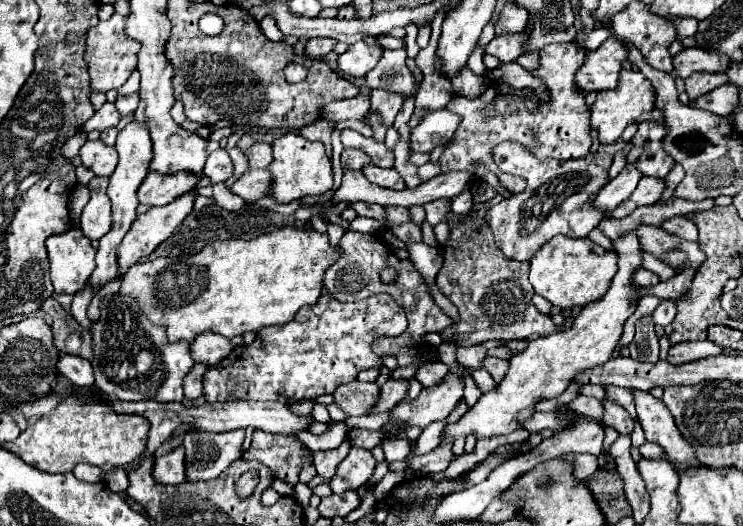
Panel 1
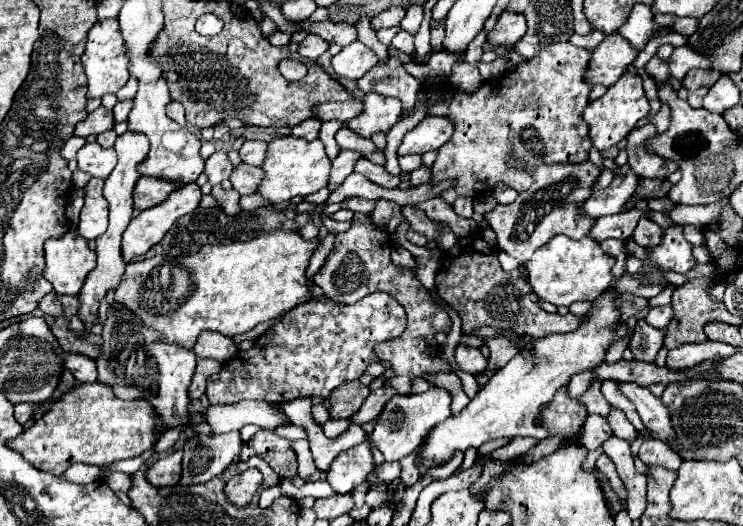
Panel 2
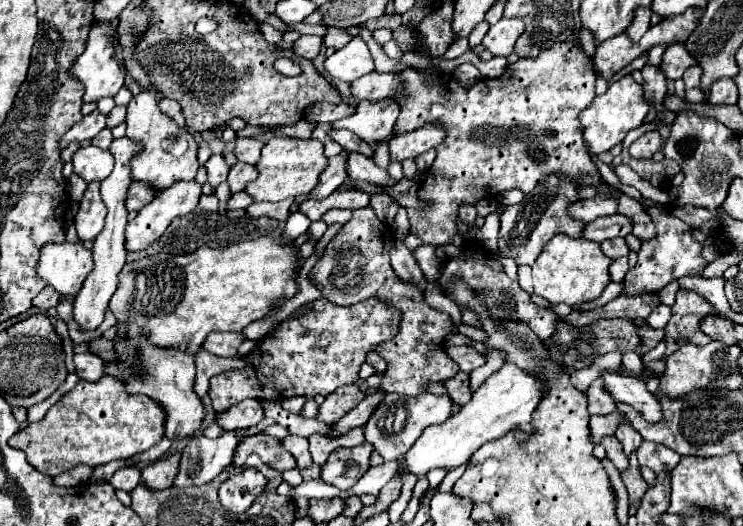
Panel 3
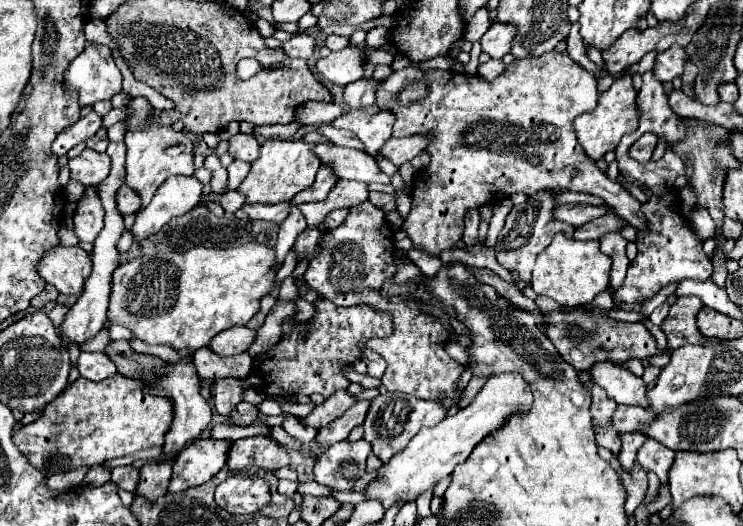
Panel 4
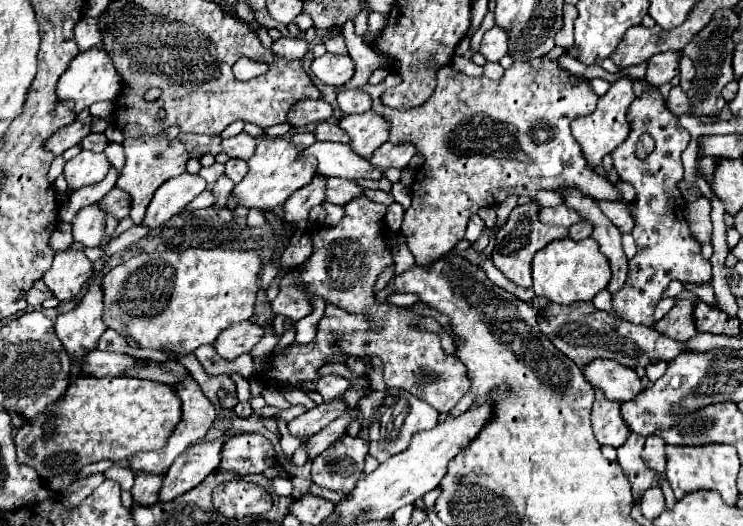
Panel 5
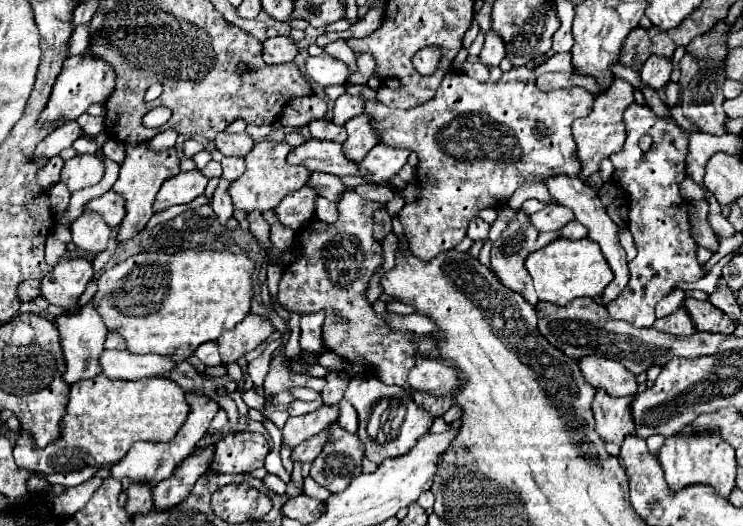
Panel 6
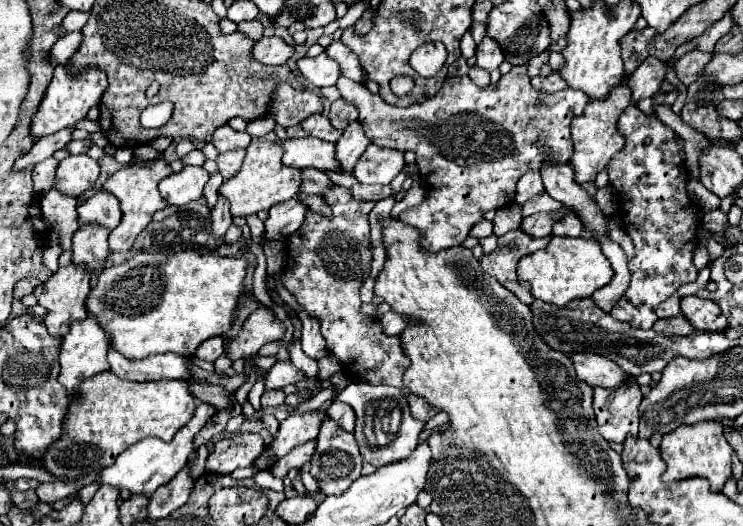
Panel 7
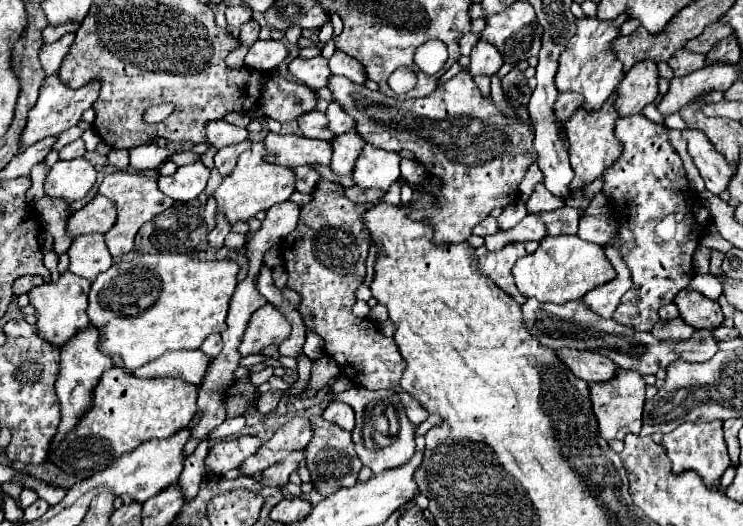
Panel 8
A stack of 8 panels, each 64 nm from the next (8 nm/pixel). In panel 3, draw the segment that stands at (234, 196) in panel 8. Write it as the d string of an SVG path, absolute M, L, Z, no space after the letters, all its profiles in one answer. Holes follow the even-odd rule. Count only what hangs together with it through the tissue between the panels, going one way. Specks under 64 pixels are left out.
M274 136L266 142L262 148L262 158L256 164L258 178L248 184L244 190L252 196L254 202L266 200L266 202L280 202L286 198L296 198L300 194L308 194L316 184L322 168L326 166L324 146L318 140L300 140L300 138L280 138Z

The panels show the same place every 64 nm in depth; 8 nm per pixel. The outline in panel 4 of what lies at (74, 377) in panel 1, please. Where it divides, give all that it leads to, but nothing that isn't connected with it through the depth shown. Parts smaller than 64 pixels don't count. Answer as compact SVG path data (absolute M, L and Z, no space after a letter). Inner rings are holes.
M80 352L78 370L80 370L80 376L96 382L118 372L116 364L104 352Z

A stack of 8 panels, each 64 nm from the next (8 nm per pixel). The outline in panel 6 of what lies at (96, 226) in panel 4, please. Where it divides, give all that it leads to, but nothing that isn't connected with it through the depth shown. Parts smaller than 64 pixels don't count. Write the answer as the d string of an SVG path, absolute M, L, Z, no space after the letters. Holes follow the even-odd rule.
M84 212L80 218L76 218L70 226L72 230L72 242L76 248L82 248L84 252L92 254L90 260L94 260L100 252L106 250L108 238L110 238L110 226L92 212Z

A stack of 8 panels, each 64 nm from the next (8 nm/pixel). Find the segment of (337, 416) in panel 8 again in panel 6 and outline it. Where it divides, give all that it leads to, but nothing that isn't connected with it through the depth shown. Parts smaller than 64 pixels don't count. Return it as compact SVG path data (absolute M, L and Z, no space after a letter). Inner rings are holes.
M347 399L340 400L340 426L348 432L356 432L358 428L358 416L356 410L352 408L352 404Z

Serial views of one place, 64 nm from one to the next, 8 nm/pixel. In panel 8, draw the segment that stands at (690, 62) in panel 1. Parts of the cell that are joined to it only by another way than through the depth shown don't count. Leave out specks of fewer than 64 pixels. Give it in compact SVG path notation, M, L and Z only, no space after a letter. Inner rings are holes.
M644 60L644 62L638 62L634 64L634 68L630 68L622 82L616 86L616 102L614 102L614 108L616 112L622 116L622 118L628 118L628 116L636 116L636 114L642 114L642 110L652 104L658 96L658 70L656 70L656 64L652 60Z

